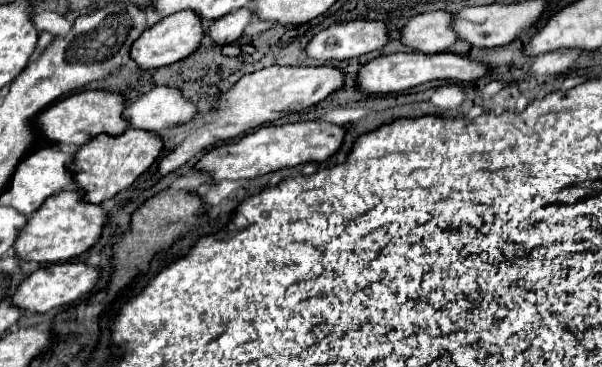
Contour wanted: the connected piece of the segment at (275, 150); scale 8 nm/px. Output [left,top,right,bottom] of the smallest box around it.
[196,121,346,183]

